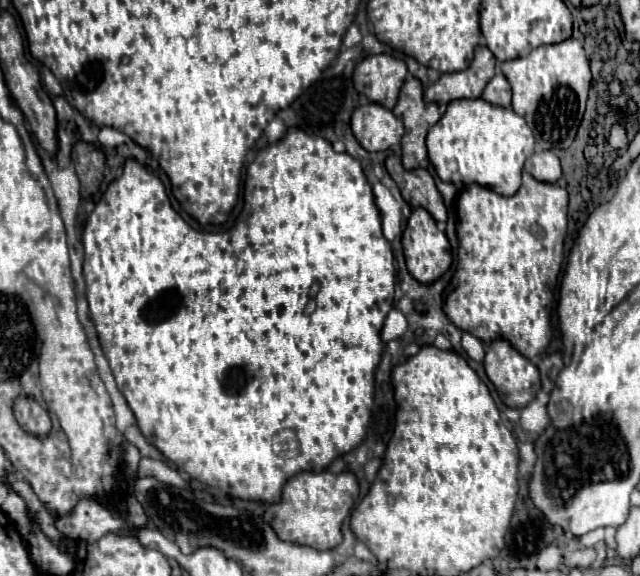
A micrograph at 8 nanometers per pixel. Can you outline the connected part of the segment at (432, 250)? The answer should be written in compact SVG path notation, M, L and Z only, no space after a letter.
M424 209L412 211L402 233L402 249L410 275L420 283L436 281L452 263L446 235Z

